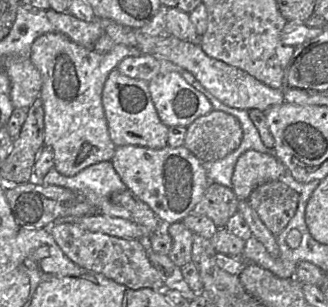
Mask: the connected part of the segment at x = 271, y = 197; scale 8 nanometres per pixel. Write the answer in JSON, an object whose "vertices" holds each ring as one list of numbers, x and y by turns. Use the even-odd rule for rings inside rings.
{"vertices":[[280,180,257,186,247,202,265,226,277,236,296,213,299,195]]}

